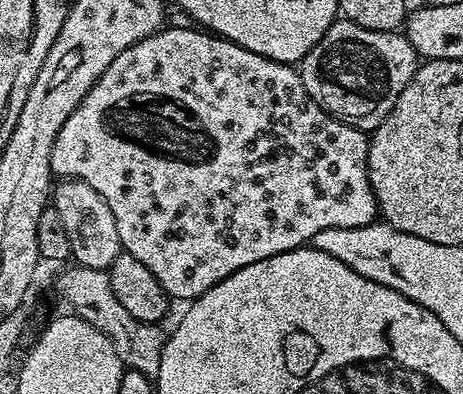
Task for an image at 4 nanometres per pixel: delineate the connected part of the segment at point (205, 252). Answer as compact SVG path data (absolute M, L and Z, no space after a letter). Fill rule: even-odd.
M162 27L147 39L127 47L127 51L117 56L115 63L103 71L97 85L91 87L83 103L71 111L67 123L59 131L53 144L51 167L58 178L86 181L95 187L95 191L99 191L99 195L103 195L107 207L111 207L115 215L122 250L135 255L135 259L139 259L139 263L143 263L143 267L147 267L147 271L159 279L163 291L170 298L177 300L178 297L184 303L192 302L193 298L203 295L251 263L308 246L313 237L319 235L319 231L327 231L327 227L363 227L378 220L377 200L369 182L369 137L366 130L324 113L315 99L307 95L301 74L293 65L255 55L255 51L247 51L225 37L197 27L169 28Z

